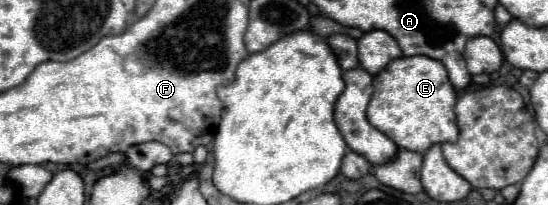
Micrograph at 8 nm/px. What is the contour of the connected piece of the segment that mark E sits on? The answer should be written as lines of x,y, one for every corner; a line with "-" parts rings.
427,56
395,58
379,76
373,78
373,98
367,106
367,120
399,148
423,154
433,144
457,140
455,102
455,88
451,86
441,62

